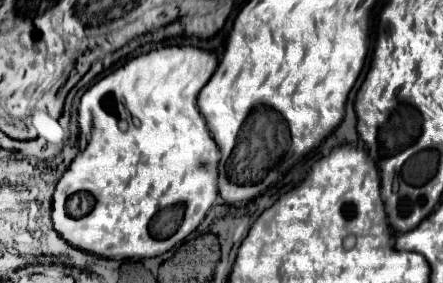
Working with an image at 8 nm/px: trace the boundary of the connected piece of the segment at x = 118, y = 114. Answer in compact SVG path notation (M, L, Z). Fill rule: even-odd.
M167 46L167 48L159 48L159 50L151 50L147 54L141 54L133 60L129 60L125 66L117 68L115 72L107 74L105 78L101 78L95 86L91 86L81 102L79 102L79 154L73 158L73 162L69 164L69 168L63 172L61 180L57 182L55 194L53 194L53 228L57 230L57 234L69 242L71 246L89 252L89 254L97 254L101 258L111 258L111 260L123 260L123 258L153 258L159 254L169 252L173 246L177 246L179 242L183 242L207 216L209 208L215 204L217 200L217 158L219 158L219 150L217 144L213 142L203 116L197 110L197 94L199 90L209 82L211 74L217 68L217 60L199 48L193 46ZM73 194L89 194L93 198L93 206L89 208L89 212L85 212L83 208L79 208L77 214L73 214L73 204L69 202Z

